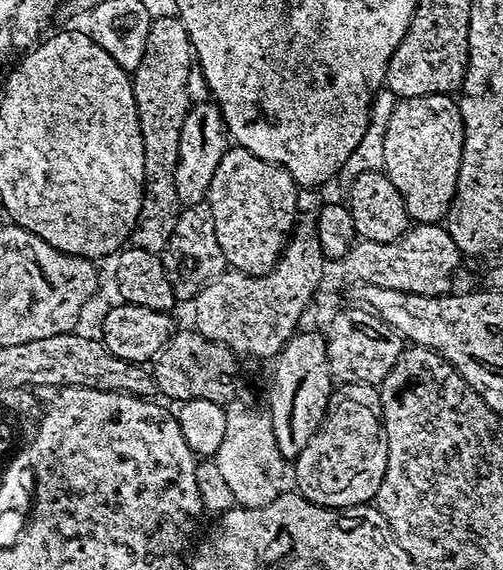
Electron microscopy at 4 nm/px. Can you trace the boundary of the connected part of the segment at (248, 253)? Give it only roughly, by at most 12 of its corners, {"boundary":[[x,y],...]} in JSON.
{"boundary":[[228,147],[205,202],[234,271],[263,276],[297,223],[289,170]]}

